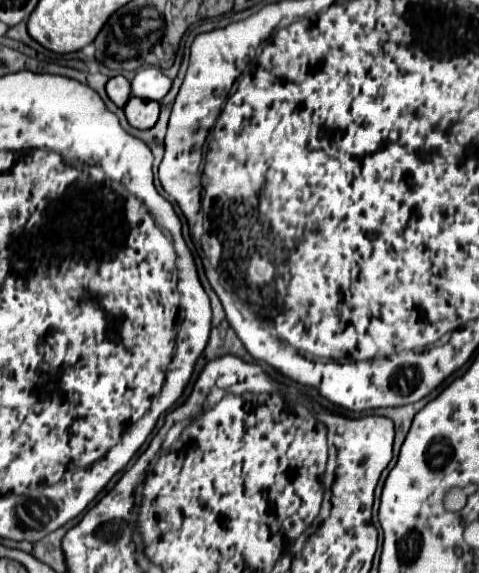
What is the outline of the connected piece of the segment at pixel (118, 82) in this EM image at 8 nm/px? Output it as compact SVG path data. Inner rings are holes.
M116 75L116 77L108 79L106 93L118 107L124 107L126 101L130 99L130 81L124 79L122 75Z

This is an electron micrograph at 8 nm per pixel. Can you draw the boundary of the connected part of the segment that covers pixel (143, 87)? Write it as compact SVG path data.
M142 67L132 79L132 95L160 101L170 91L172 81L158 67Z

